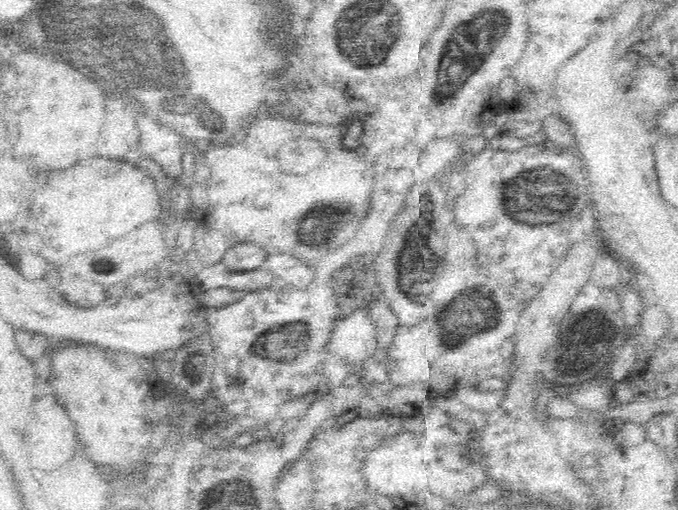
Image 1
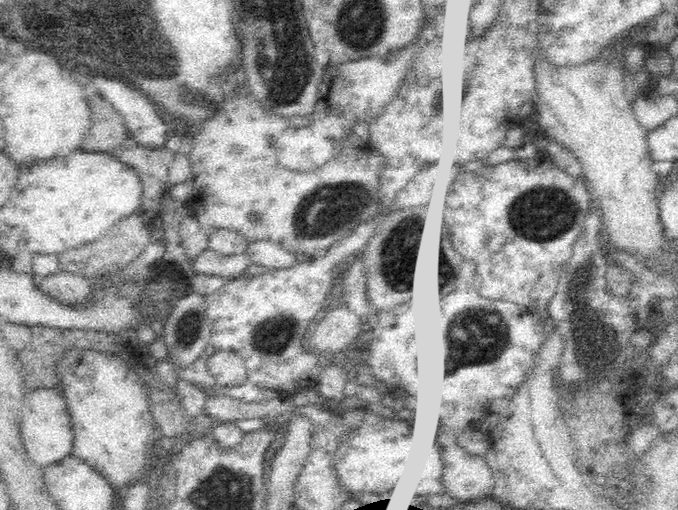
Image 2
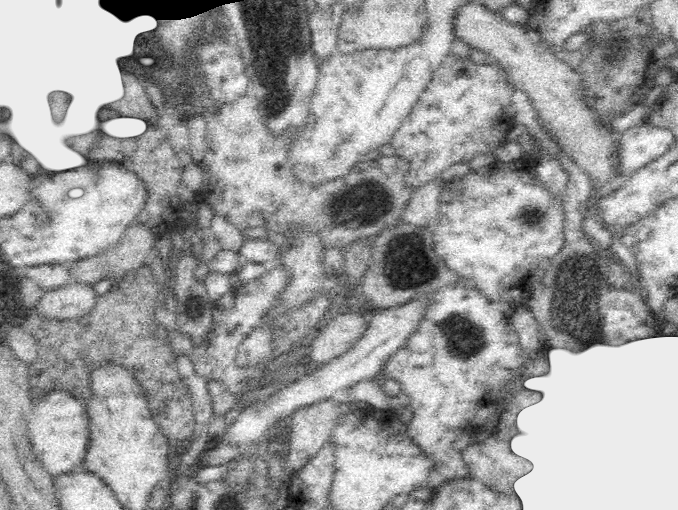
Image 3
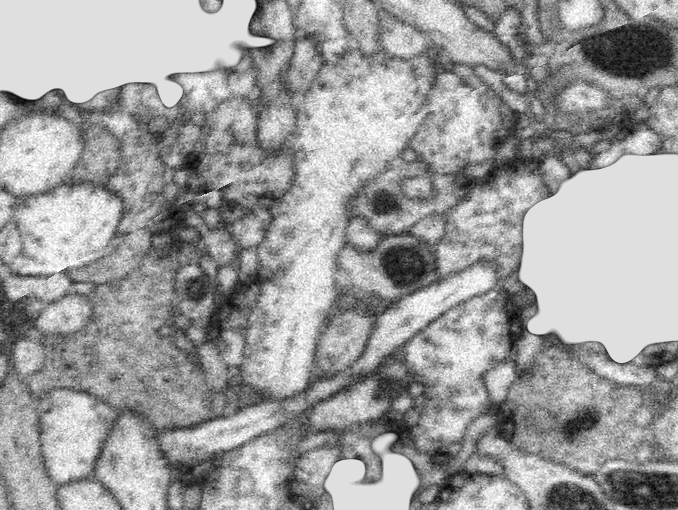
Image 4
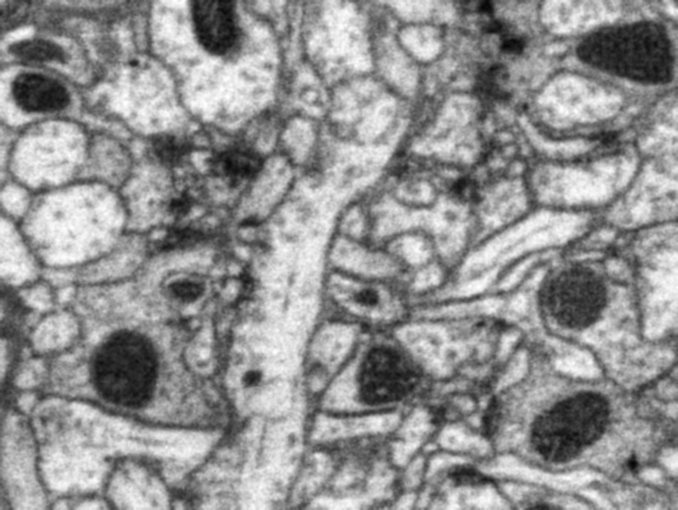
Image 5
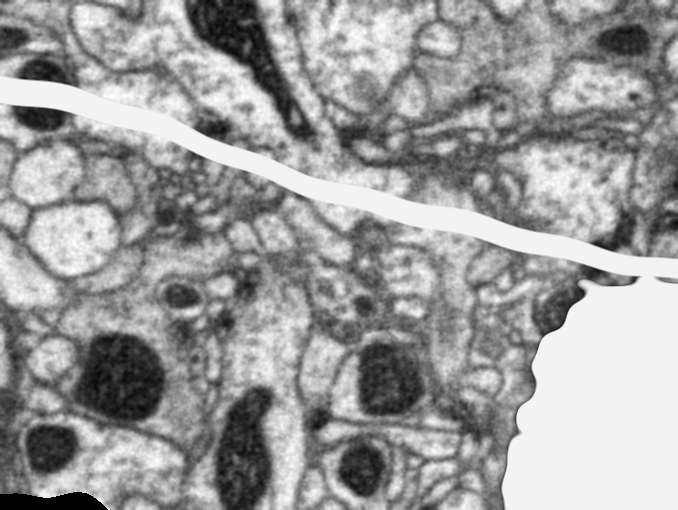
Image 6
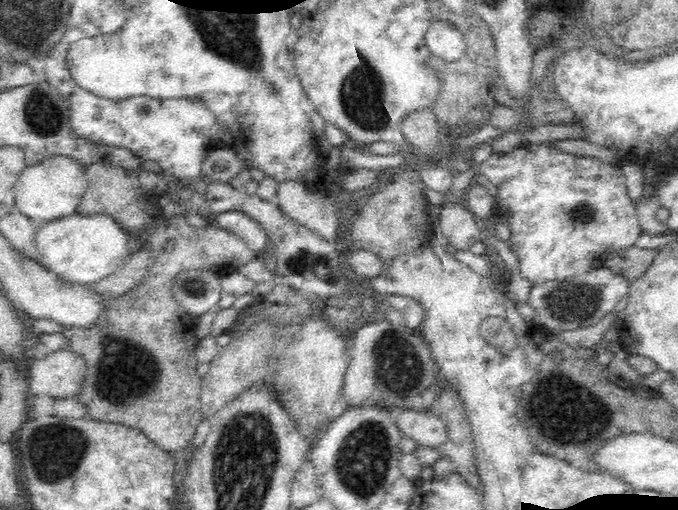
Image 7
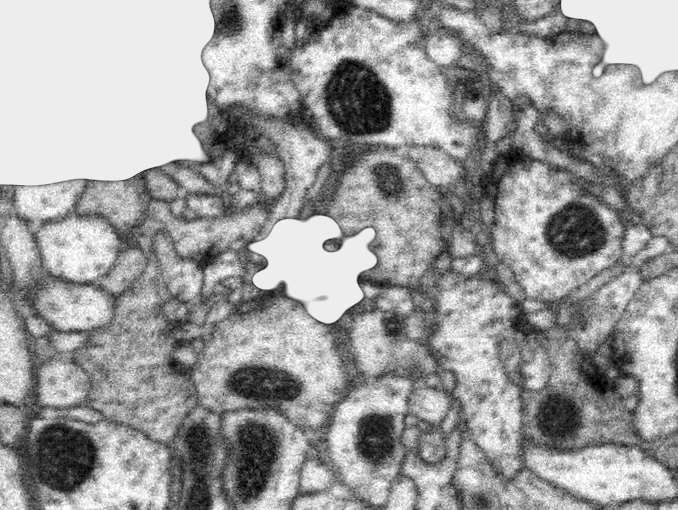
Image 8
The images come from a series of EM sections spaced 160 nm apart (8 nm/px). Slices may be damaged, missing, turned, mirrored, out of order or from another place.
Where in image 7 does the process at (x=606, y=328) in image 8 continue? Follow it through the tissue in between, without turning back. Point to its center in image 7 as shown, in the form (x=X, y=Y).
(x=582, y=301)

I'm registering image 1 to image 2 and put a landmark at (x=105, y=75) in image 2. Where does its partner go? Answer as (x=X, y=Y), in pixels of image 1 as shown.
(x=118, y=88)

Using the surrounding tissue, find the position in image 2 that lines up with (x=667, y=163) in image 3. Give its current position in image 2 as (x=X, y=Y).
(x=674, y=165)

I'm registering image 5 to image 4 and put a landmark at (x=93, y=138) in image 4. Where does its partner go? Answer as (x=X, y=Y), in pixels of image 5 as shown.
(x=103, y=129)

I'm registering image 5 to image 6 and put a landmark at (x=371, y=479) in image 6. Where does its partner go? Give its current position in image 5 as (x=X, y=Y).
(x=374, y=465)

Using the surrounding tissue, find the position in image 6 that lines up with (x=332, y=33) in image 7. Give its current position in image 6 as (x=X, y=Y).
(x=331, y=24)

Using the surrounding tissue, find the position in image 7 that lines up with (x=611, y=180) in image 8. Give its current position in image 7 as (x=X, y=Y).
(x=618, y=171)

